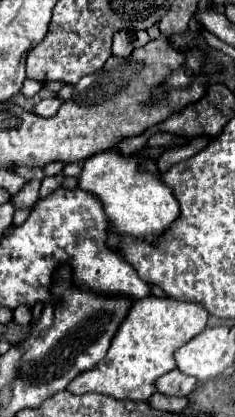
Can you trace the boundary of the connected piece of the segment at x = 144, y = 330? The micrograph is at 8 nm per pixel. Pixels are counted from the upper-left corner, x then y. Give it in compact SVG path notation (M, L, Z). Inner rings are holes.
M146 296L142 300L136 300L132 304L132 308L126 314L126 320L120 324L120 328L116 330L114 338L112 338L112 346L108 350L108 354L104 356L104 360L94 366L94 370L86 370L82 374L78 374L78 378L74 378L70 382L70 386L66 388L72 394L88 394L88 392L98 392L98 394L106 394L118 400L148 400L154 394L154 382L156 378L164 376L166 372L170 372L174 368L174 350L184 346L188 340L192 340L194 336L198 336L208 322L208 310L204 306L192 304L192 302L178 302L174 298L156 298L156 296Z

